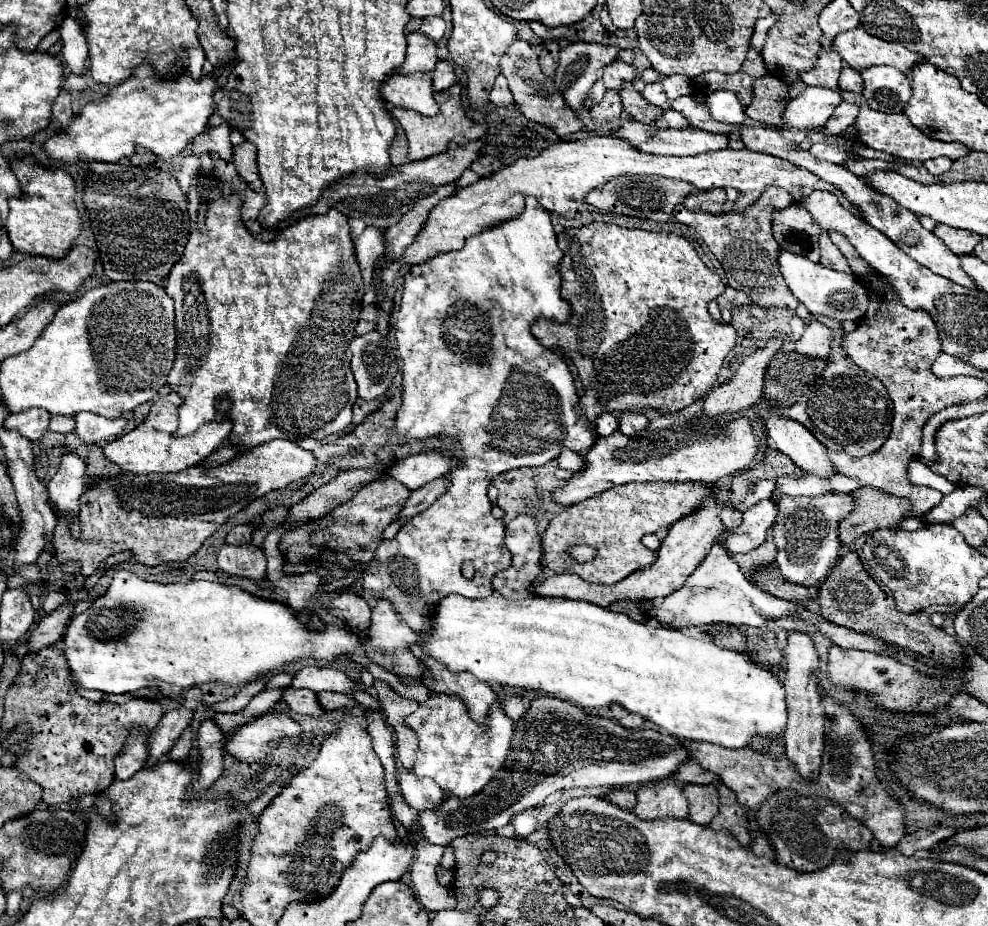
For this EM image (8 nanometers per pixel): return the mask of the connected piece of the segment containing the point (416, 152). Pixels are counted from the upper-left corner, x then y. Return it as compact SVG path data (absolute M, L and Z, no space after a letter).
M454 84L448 90L435 92L434 98L439 104L439 113L435 117L424 116L424 114L418 114L408 108L400 108L400 106L392 108L392 116L402 124L406 132L406 138L410 144L410 154L408 154L410 160L426 160L430 156L446 152L448 148L446 142L456 142L458 146L466 146L468 142L482 138L486 132L484 126L478 126L466 118L466 112L460 104L460 84Z

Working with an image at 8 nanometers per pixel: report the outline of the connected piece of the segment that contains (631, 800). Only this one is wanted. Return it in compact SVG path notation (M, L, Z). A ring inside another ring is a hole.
M616 790L616 792L612 792L612 794L608 796L608 800L614 802L618 808L632 812L632 808L634 808L634 804L636 804L636 794L630 792L630 790Z

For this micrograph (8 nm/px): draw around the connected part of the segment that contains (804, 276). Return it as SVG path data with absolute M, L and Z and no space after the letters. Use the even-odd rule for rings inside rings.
M786 250L780 252L778 262L780 262L780 268L782 268L780 272L784 274L784 278L788 282L788 288L808 308L810 314L828 316L828 318L834 318L838 322L846 322L846 320L858 322L866 314L868 294L866 294L864 286L852 274L832 272L832 270L824 268L822 264L814 264L808 258L786 252Z

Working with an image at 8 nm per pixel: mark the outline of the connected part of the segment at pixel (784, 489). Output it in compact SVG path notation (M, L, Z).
M808 474L804 478L778 478L776 490L788 496L822 496L826 492L836 492L836 490L826 490L826 480Z

